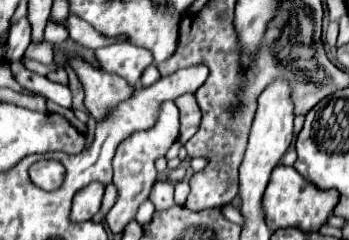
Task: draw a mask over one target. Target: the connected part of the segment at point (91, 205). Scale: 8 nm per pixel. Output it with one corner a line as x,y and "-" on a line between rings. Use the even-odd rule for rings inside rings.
90,183
86,185
86,191
78,191
72,203
72,221
80,223
80,221
92,219
100,209
102,195
104,195
102,183

